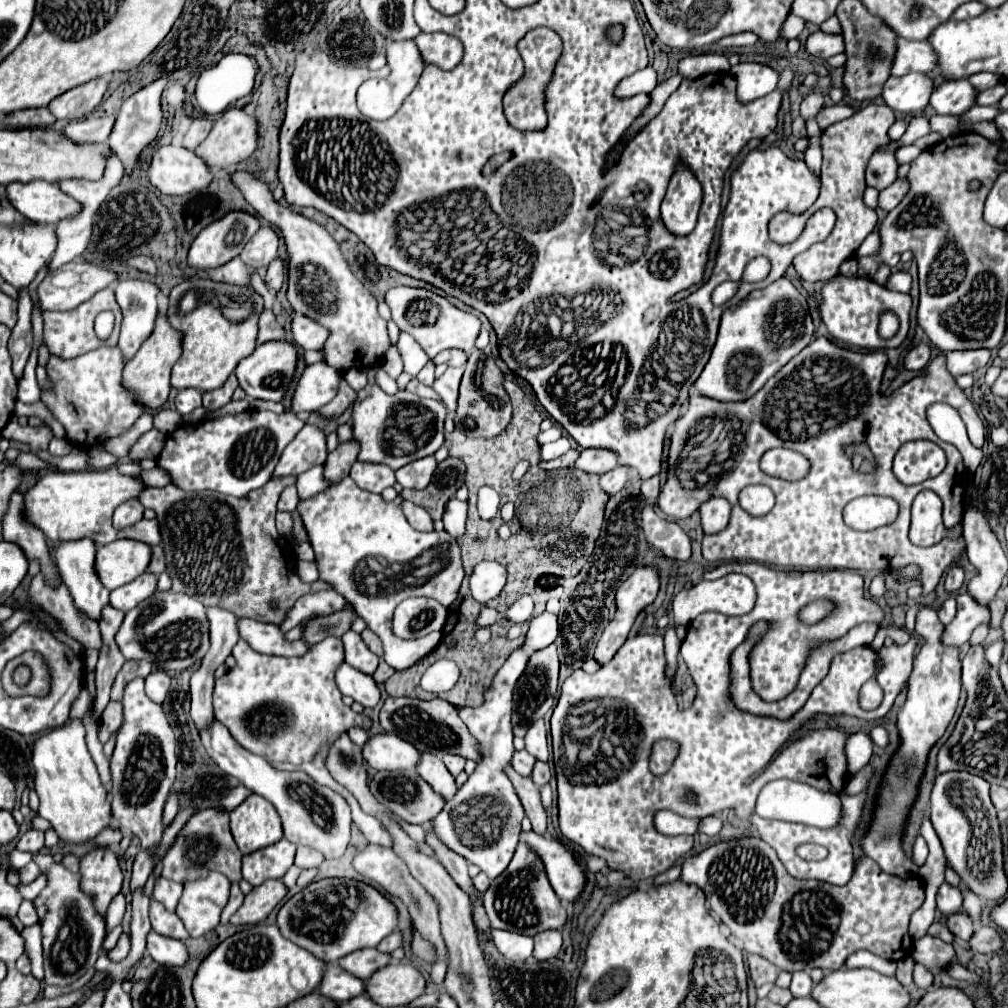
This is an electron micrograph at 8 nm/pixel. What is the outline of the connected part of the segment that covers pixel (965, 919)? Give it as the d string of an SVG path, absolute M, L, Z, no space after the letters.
M958 913L958 915L950 915L948 917L948 929L954 937L962 939L962 941L968 941L972 937L972 921L968 915L964 913Z

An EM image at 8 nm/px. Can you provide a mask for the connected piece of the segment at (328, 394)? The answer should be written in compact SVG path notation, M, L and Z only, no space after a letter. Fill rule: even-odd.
M320 361L314 365L308 365L296 385L294 397L292 397L292 411L318 411L324 405L328 405L340 385L340 373L334 371L328 363Z

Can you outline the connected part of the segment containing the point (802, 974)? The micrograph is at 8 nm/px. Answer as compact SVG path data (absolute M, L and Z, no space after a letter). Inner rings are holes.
M798 971L792 975L792 983L790 983L790 991L794 997L806 997L812 993L812 979L810 979L810 973L808 971Z

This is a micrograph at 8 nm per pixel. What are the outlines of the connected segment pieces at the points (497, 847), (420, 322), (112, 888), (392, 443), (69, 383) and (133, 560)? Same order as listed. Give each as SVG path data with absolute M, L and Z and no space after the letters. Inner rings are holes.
M518 647L510 653L506 663L496 673L492 685L486 689L484 703L480 707L456 707L460 719L466 723L470 735L476 739L480 761L468 781L458 789L458 795L444 805L440 815L432 821L434 831L454 853L462 855L470 863L478 865L490 879L498 877L510 863L518 833L520 821L524 817L522 803L512 787L512 781L506 775L506 767L514 755L512 745L512 695L518 679L524 675L528 665L528 653L524 647Z
M394 287L386 293L386 305L392 311L392 321L400 327L400 331L410 333L420 347L428 353L428 357L438 355L444 349L462 349L470 353L480 335L480 319L468 311L454 307L446 297L440 297L432 291L418 287Z
M98 847L80 859L80 889L94 901L98 915L106 915L110 901L120 893L122 871L116 855Z
M368 368L366 373L368 383L364 389L358 391L352 413L354 439L360 443L358 459L370 463L384 463L396 471L406 463L434 455L444 445L446 407L436 399L422 399L410 391L386 395L374 379L376 368Z
M100 347L98 351L90 351L74 359L50 355L46 373L52 387L42 389L40 399L62 423L68 441L78 449L90 449L106 443L108 439L120 437L144 413L146 407L122 385L122 369L124 363L118 347Z
M116 539L110 545L98 547L98 553L96 553L96 573L98 573L100 581L108 589L118 589L118 587L134 581L136 577L140 577L148 569L150 559L152 559L150 545L146 545L142 541L134 541L134 539Z

